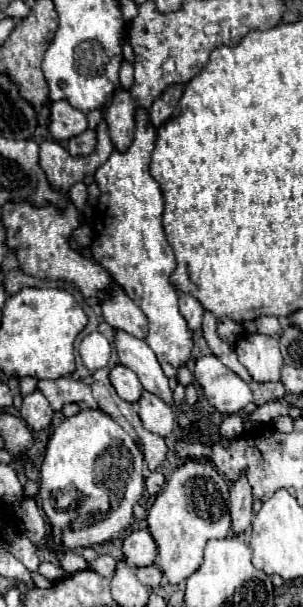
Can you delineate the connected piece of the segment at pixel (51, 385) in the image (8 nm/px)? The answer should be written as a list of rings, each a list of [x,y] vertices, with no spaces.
[[[61,377],[55,381],[37,381],[37,389],[43,391],[47,401],[51,403],[53,411],[61,411],[65,403],[79,403],[87,407],[97,407],[97,401],[91,395],[91,387],[83,381],[71,379],[71,377]]]

